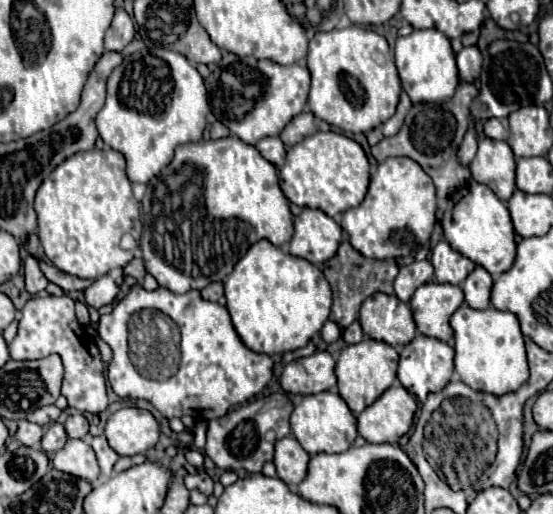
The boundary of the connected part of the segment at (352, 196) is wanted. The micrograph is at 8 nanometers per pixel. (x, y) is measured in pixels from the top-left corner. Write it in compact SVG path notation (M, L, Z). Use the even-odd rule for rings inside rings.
M318 131L288 149L286 163L280 169L280 187L294 205L314 207L336 217L362 203L370 179L368 171L366 153L356 141L334 131Z

